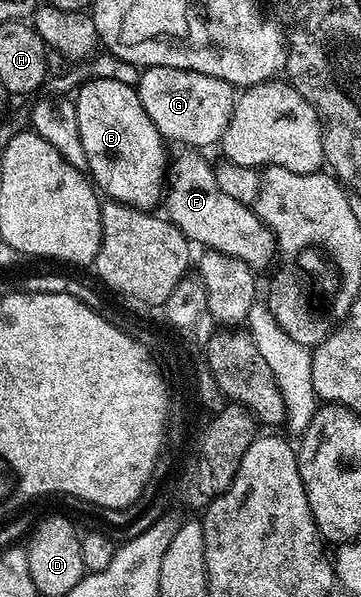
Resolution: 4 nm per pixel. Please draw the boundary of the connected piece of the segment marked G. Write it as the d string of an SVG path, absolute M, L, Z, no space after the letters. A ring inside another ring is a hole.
M152 66L141 69L136 85L138 97L144 106L148 118L160 130L162 139L167 142L175 140L178 144L191 144L191 149L206 150L209 144L217 145L222 139L224 130L232 118L234 101L236 99L235 85L224 82L221 78L212 78L208 74L200 74L192 70L176 70L172 66Z

